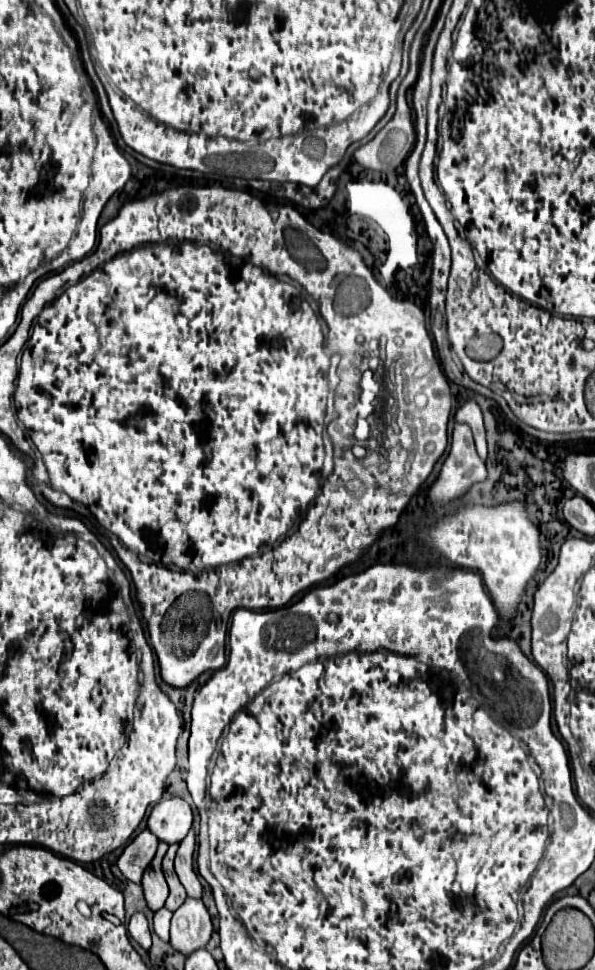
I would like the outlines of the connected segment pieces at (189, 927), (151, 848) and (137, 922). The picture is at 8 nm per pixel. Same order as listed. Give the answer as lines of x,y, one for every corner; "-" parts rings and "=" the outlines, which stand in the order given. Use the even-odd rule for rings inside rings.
186,898
172,916
170,944
182,954
192,954
194,950
206,946
210,934
212,920
204,902
200,898
=
144,828
122,852
122,856
118,858
118,868
120,872
132,880
132,882
140,882
144,870
148,868
148,864
152,862
154,854
156,854
156,846
158,846
158,838
=
136,912
130,922
128,922
128,932
130,936
142,946
142,948
150,948
150,926
148,926
148,920
144,916
144,912

